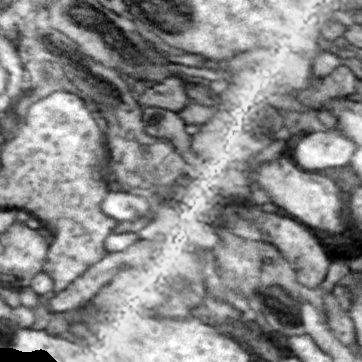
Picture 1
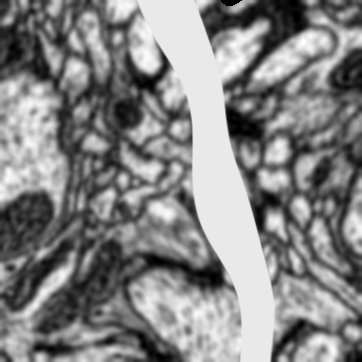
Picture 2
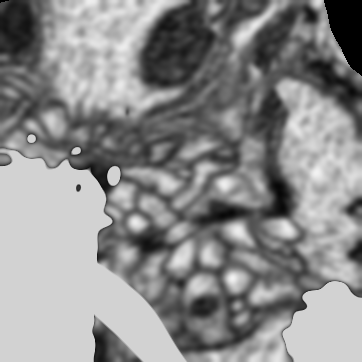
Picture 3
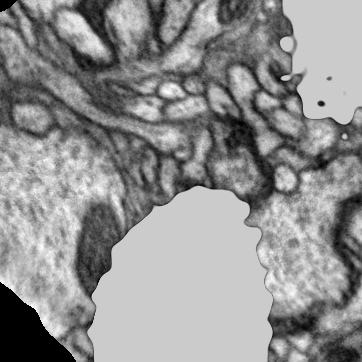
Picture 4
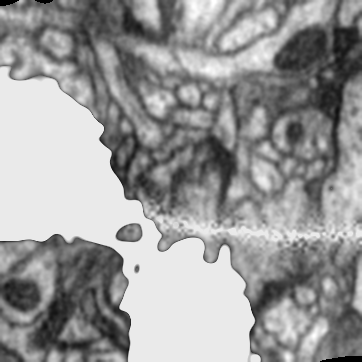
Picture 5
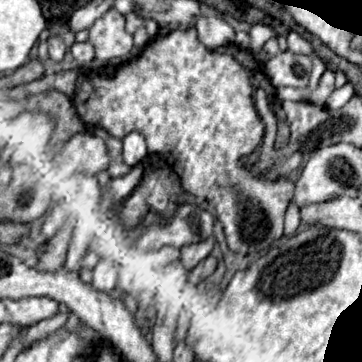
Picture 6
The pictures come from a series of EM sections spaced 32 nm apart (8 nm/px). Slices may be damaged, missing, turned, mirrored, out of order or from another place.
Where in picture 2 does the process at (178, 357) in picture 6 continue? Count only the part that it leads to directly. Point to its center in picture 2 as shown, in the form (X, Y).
(80, 113)

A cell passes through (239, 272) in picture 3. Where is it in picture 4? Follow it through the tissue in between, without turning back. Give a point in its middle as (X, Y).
(293, 104)

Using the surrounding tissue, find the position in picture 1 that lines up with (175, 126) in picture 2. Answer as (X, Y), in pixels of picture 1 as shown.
(240, 177)

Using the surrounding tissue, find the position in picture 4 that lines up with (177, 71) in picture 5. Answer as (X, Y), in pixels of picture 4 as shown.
(144, 77)

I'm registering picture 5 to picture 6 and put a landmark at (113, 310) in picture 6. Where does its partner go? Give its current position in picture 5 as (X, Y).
(166, 67)

